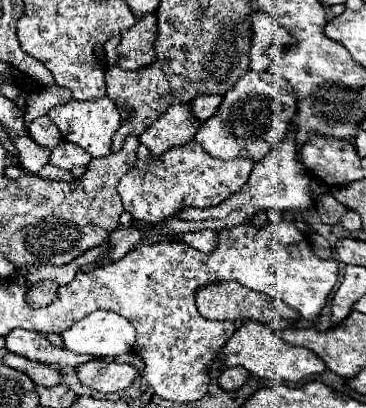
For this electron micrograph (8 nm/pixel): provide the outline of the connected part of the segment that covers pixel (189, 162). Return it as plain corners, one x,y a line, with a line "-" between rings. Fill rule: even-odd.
196,141
174,147
160,157
152,157
148,149
140,145
134,171
124,175
124,181
120,181
118,185
118,195
122,197
122,203
126,207
210,207
226,201
230,195
240,191
248,181
252,167
254,163
248,159
212,159
208,153
200,151
200,145

